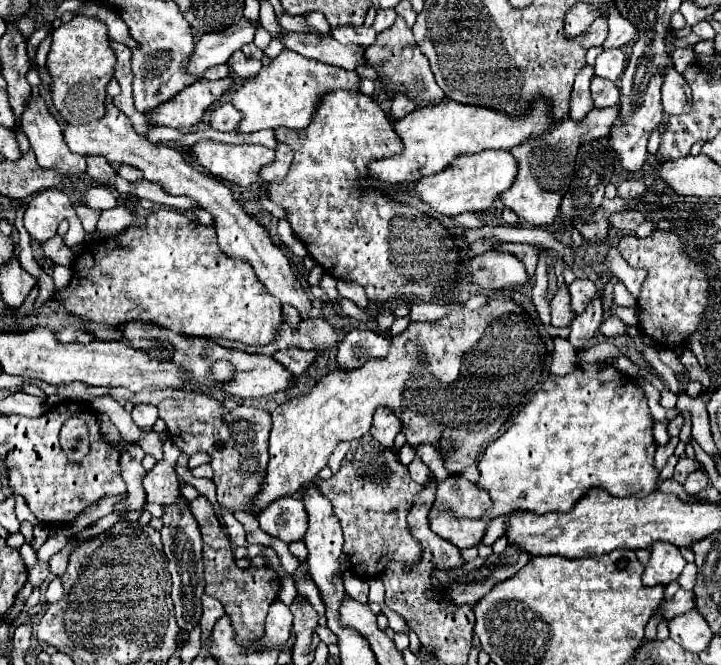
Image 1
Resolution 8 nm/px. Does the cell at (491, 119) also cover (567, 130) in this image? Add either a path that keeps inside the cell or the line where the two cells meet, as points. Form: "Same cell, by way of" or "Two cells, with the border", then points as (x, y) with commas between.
Two cells, with the border (509, 150), (514, 146), (523, 144), (528, 138), (539, 137), (540, 134), (547, 133), (547, 129), (554, 124), (554, 121)

